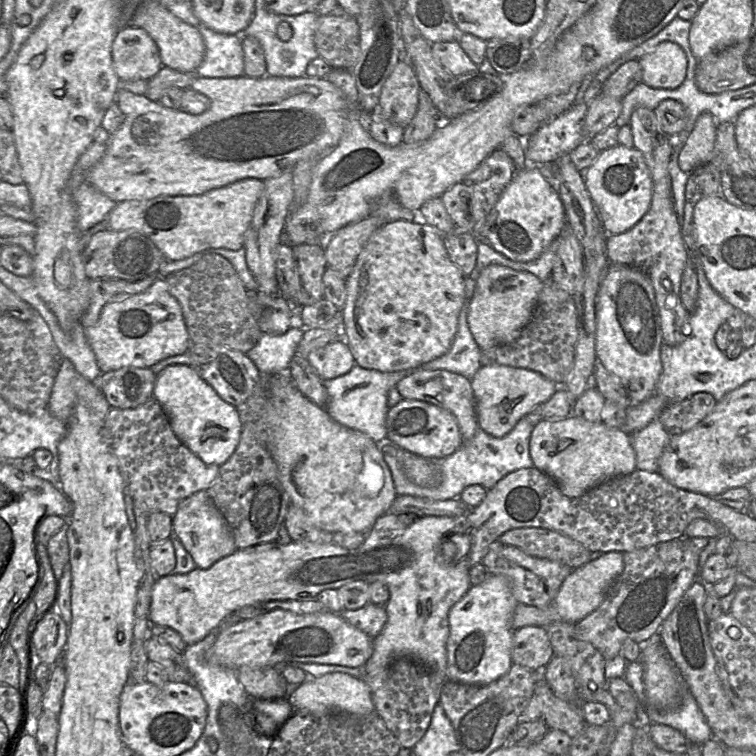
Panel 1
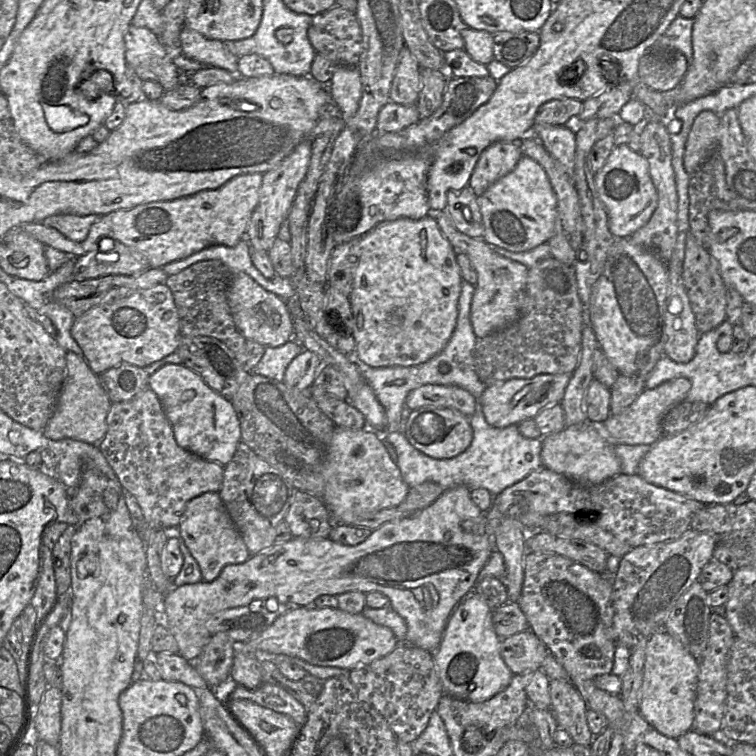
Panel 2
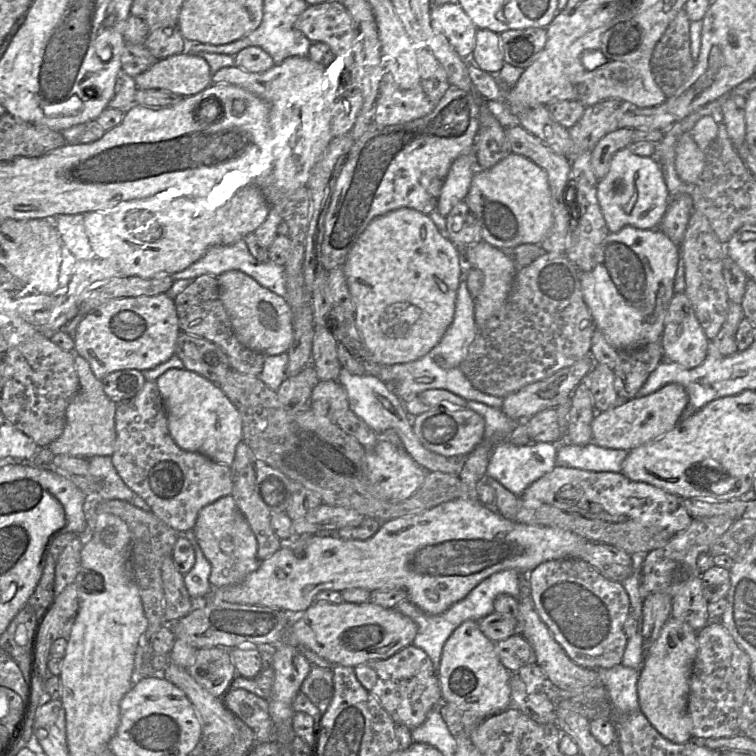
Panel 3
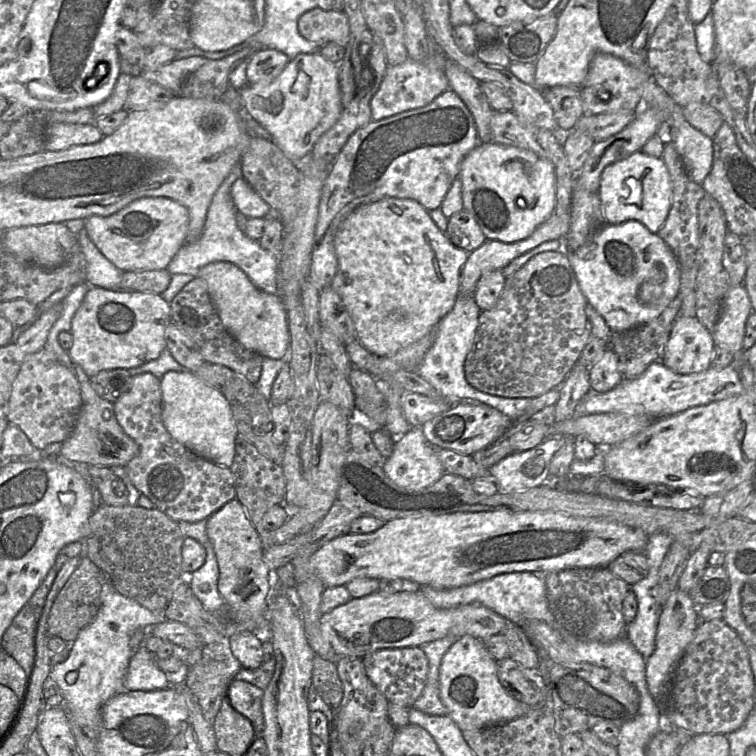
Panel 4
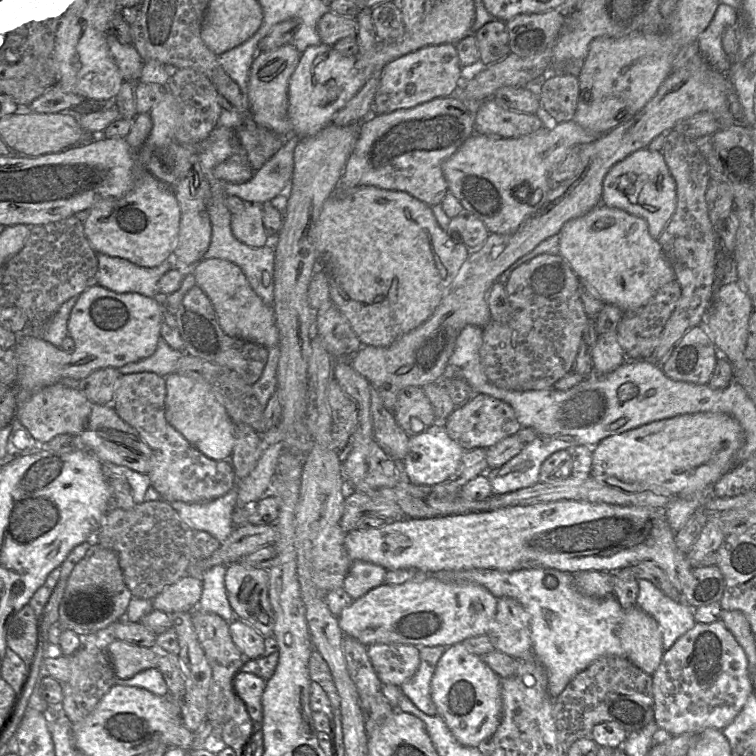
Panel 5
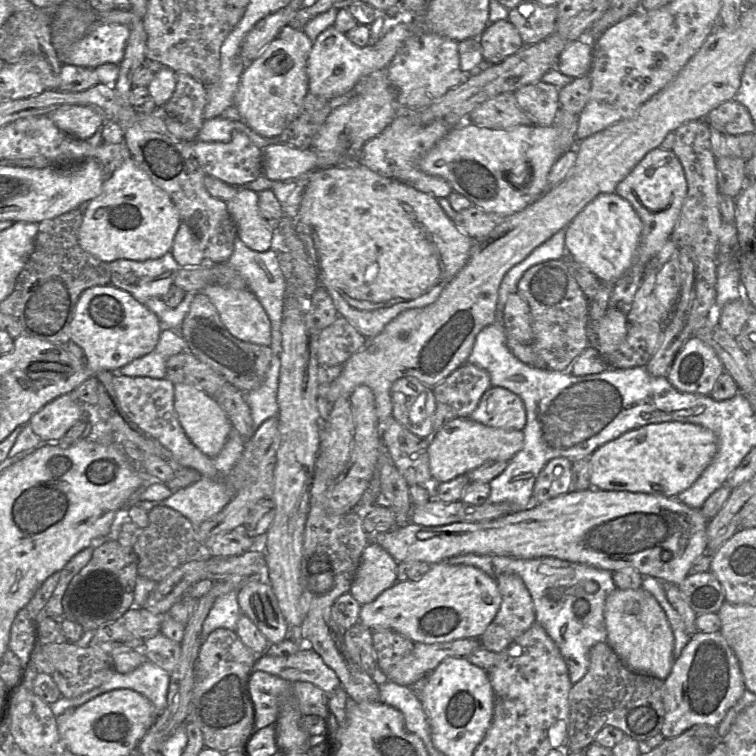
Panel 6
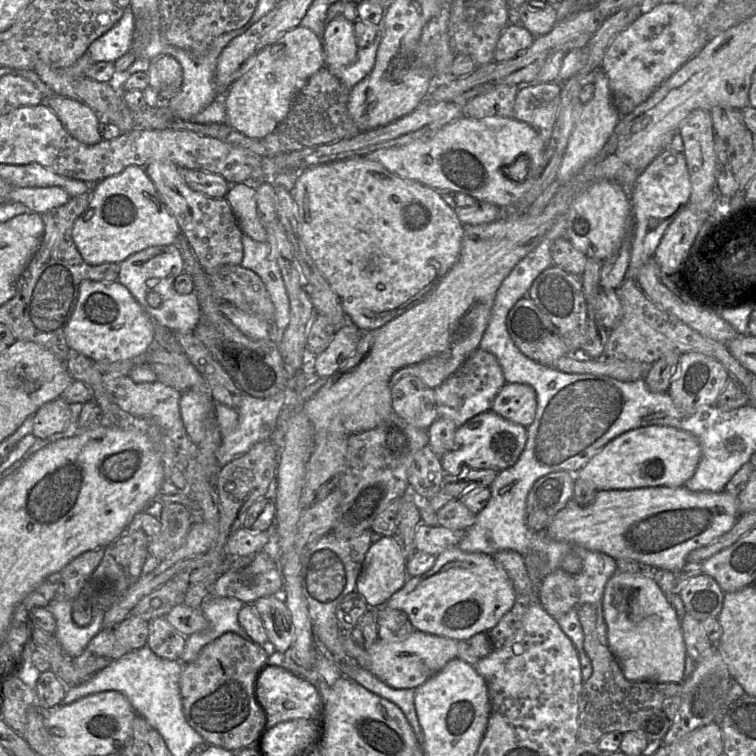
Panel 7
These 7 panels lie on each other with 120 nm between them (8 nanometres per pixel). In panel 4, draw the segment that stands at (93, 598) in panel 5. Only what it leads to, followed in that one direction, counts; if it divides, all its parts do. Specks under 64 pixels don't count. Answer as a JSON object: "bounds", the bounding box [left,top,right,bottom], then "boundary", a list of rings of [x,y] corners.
{"bounds":[47,554,105,642],"boundary":[[[82,554],[81,561],[55,598],[47,620],[49,636],[59,636],[65,642],[74,641],[79,632],[91,624],[101,606],[100,594],[105,575],[101,569]]]}

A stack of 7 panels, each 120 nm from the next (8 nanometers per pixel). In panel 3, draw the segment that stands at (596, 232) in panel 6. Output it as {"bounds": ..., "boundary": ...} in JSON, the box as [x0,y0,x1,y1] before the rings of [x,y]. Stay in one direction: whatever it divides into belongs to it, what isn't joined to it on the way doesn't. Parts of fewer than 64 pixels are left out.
{"bounds":[579,226,681,350],"boundary":[[[625,226],[619,232],[609,233],[596,251],[593,267],[586,272],[579,272],[579,278],[582,287],[583,299],[588,306],[596,329],[600,330],[605,336],[608,343],[616,350],[628,350],[643,347],[649,343],[660,341],[664,331],[664,321],[668,312],[668,307],[672,297],[674,296],[674,282],[681,257],[680,246],[674,244],[659,229],[641,230],[633,226]]]}

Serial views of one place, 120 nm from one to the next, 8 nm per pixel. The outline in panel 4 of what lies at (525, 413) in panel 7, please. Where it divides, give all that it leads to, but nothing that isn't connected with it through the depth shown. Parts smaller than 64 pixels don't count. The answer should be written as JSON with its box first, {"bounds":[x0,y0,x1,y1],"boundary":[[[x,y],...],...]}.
{"bounds":[421,402,513,456],"boundary":[[[452,402],[451,407],[426,422],[421,428],[427,441],[434,448],[472,456],[506,437],[512,423],[513,421],[499,410],[481,402]]]}

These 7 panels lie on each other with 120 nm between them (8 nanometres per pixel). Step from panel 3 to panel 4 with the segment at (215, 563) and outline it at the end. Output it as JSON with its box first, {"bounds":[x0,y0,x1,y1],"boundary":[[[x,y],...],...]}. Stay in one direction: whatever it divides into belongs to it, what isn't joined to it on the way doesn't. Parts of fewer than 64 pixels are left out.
{"bounds":[206,498,272,626],"boundary":[[[237,498],[228,501],[206,519],[206,533],[218,561],[219,593],[226,603],[250,612],[258,626],[266,626],[268,601],[272,598],[271,569],[263,557],[261,537]]]}

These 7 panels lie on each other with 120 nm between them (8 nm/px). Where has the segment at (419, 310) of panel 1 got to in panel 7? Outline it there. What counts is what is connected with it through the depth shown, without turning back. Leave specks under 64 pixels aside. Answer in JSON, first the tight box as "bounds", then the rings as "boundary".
{"bounds":[292,156,464,333],"boundary":[[[364,156],[351,157],[301,170],[292,190],[292,196],[296,203],[301,237],[309,255],[333,291],[339,296],[350,323],[363,333],[383,327],[408,309],[424,301],[459,259],[464,234],[463,224],[457,217],[456,211],[442,199],[439,192],[417,181],[393,174],[379,162]]]}

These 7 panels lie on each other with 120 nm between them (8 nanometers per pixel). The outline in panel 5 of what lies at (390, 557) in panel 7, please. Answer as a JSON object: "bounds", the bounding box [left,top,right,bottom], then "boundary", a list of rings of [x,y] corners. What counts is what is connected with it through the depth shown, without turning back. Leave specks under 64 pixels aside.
{"bounds":[342,560,386,600],"boundary":[[[361,560],[353,561],[342,589],[353,600],[357,600],[373,588],[382,585],[386,572],[382,566]]]}

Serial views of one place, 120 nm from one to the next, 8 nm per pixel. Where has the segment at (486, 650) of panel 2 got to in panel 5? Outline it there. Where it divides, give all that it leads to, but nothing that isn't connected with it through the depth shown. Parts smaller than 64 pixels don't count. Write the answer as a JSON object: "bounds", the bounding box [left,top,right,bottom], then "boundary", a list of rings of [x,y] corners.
{"bounds":[431,642,502,747],"boundary":[[[462,642],[448,646],[441,655],[431,680],[431,698],[437,714],[456,740],[465,746],[480,747],[496,731],[502,714],[501,678],[482,660],[466,649]]]}

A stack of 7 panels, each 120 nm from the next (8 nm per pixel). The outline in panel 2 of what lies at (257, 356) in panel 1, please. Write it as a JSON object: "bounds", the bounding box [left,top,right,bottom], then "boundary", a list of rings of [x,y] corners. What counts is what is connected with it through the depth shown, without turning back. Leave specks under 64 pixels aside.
{"bounds":[252,339,305,382],"boundary":[[[295,339],[279,347],[266,347],[263,357],[252,373],[281,382],[289,364],[302,350],[305,349]]]}

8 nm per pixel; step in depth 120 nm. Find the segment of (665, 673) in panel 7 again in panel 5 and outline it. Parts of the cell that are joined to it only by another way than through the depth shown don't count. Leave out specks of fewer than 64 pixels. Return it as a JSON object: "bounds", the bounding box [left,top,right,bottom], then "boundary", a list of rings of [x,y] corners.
{"bounds":[616,606,664,675],"boundary":[[[634,606],[624,611],[616,635],[626,658],[643,672],[653,675],[664,653],[662,633],[657,621]]]}

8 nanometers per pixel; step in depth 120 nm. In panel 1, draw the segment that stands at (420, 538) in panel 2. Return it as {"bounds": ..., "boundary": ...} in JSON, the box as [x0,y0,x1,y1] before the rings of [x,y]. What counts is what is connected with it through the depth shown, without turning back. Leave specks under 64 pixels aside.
{"bounds":[149,513,472,682],"boundary":[[[386,513],[376,520],[362,545],[356,549],[346,549],[334,542],[319,544],[293,540],[287,545],[274,541],[236,549],[207,569],[196,567],[186,574],[171,573],[157,578],[152,588],[149,617],[152,624],[175,630],[187,645],[192,645],[203,640],[229,615],[243,607],[273,600],[313,600],[323,590],[339,589],[357,580],[369,584],[381,582],[389,590],[389,600],[385,604],[388,619],[381,632],[373,638],[373,653],[364,665],[367,675],[376,675],[399,658],[411,658],[439,674],[446,682],[449,611],[472,585],[470,569],[467,567],[467,555],[471,549],[470,539],[469,548],[464,551],[465,556],[459,561],[448,561],[442,552],[446,538],[460,524],[461,519],[450,516]]]}

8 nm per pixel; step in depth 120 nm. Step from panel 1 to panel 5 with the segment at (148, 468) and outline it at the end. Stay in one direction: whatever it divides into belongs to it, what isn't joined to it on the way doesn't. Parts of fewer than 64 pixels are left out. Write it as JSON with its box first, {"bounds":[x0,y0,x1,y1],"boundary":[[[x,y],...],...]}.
{"bounds":[114,372,235,503],"boundary":[[[153,372],[121,375],[116,382],[114,410],[135,428],[152,451],[148,472],[151,487],[168,503],[203,503],[215,500],[235,487],[235,474],[229,460],[213,460],[193,446],[165,418],[165,378]]]}

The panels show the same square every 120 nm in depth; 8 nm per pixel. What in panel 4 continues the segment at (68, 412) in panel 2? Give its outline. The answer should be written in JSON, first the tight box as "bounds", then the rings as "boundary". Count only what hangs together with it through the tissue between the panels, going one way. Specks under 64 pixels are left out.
{"bounds":[61,362,138,466],"boundary":[[[73,362],[72,369],[76,373],[81,395],[82,408],[70,436],[62,443],[61,454],[70,461],[100,466],[125,466],[138,456],[138,444],[129,437],[118,423],[114,403],[101,398],[93,389],[91,378],[81,366]]]}

